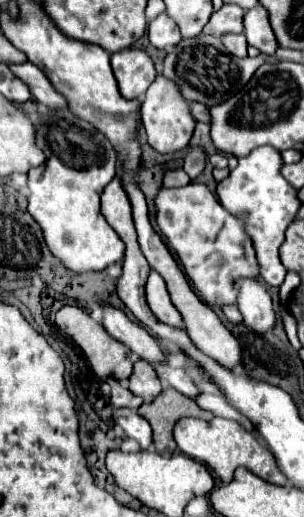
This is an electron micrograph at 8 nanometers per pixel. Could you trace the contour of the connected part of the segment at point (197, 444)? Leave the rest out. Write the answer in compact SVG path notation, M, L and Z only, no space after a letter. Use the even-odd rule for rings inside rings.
M185 417L185 419L177 421L177 425L175 425L175 441L177 441L177 447L181 453L185 453L193 459L199 459L207 467L211 467L221 477L223 483L229 483L233 479L233 473L237 467L247 467L251 473L255 473L257 477L261 477L273 485L287 485L287 477L281 473L281 469L277 469L275 457L269 451L269 447L261 445L257 441L257 437L253 433L245 431L237 421L215 417L213 423L207 423L203 419Z

